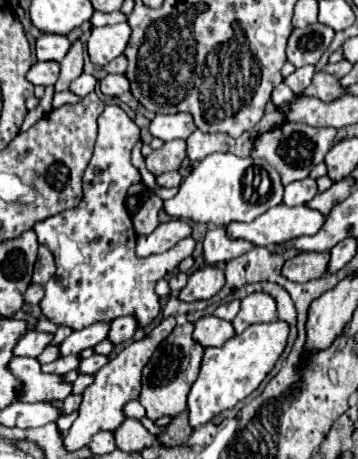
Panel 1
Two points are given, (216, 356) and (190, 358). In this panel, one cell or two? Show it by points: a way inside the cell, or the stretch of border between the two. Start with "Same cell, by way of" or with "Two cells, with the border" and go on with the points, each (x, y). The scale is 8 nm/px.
Two cells, with the border (187, 410), (188, 395), (190, 394), (190, 389), (192, 388), (194, 381), (196, 381), (196, 379), (198, 378), (205, 348)

